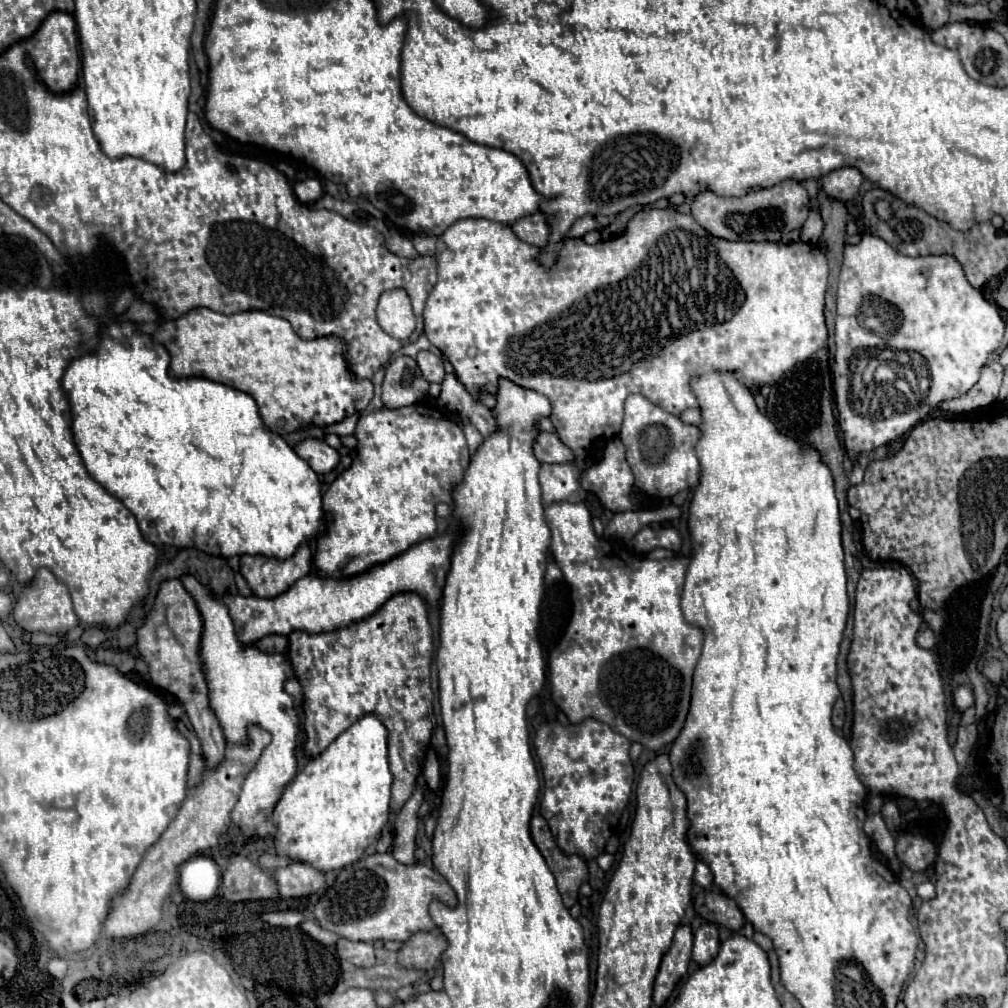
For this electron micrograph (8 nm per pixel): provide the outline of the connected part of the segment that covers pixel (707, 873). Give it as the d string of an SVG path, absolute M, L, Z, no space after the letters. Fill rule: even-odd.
M697 862L697 868L695 868L695 874L693 874L693 882L701 888L707 888L713 884L713 876L711 876L711 870L707 868L707 864L703 862Z

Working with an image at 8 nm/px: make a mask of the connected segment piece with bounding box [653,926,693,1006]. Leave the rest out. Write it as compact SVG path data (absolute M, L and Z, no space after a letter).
M679 926L669 950L665 952L657 978L655 978L655 990L653 990L653 1002L661 1006L681 976L687 972L687 964L691 960L691 948L693 948L693 932L689 926Z

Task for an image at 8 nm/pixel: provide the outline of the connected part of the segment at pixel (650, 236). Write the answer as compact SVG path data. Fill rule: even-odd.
M653 208L647 212L637 212L625 232L617 238L597 242L593 246L585 244L581 238L577 240L567 240L561 250L557 252L557 260L551 268L545 268L539 262L541 248L529 246L527 242L519 240L515 232L509 226L501 226L497 222L485 220L485 218L467 218L467 220L457 220L453 226L449 226L439 238L437 238L437 274L439 280L435 288L431 290L427 304L425 304L425 334L429 334L429 342L435 344L441 352L445 352L455 368L455 376L459 382L465 386L465 390L477 398L479 392L489 392L497 394L499 378L509 378L513 384L527 388L527 390L537 390L539 394L547 396L551 400L551 420L555 426L555 434L559 440L571 448L575 454L573 462L563 462L563 464L541 464L539 470L539 482L541 482L541 504L549 506L553 502L583 502L587 492L579 486L579 476L581 470L585 468L585 458L587 458L587 448L597 436L617 436L623 420L623 402L629 394L645 394L653 404L661 406L669 414L681 414L687 408L697 408L699 402L691 390L691 382L711 374L711 372L725 372L729 370L735 374L743 386L753 388L753 386L765 386L765 384L775 384L779 378L783 378L797 362L805 362L811 358L817 350L827 346L827 326L825 326L825 316L823 316L823 306L825 306L825 288L827 288L827 258L819 248L813 248L811 244L805 242L729 242L723 238L713 238L705 228L697 226L695 218L691 214L681 214L675 208ZM477 348L477 356L469 358L467 350Z

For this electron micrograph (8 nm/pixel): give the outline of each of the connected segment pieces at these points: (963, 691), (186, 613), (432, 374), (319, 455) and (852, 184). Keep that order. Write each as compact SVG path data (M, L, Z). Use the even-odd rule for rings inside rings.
M958 685L953 693L954 703L956 707L963 711L971 707L974 702L974 693L973 690L967 686Z
M167 580L159 588L153 612L137 630L137 650L149 666L151 682L157 688L163 688L173 694L185 708L195 734L201 740L205 762L209 766L217 766L225 754L225 736L215 712L209 706L209 688L199 658L201 634L203 618L193 596L185 590L181 580Z
M419 352L417 354L417 364L419 364L419 370L423 372L427 382L441 382L443 380L445 370L443 370L443 362L441 362L439 354Z
M307 438L301 440L293 446L293 450L309 462L309 466L317 472L317 474L327 474L329 470L333 470L339 462L339 454L337 450L333 450L331 446L327 446L323 440L317 438Z
M839 168L839 170L833 170L829 172L823 180L821 180L821 188L825 190L825 194L833 200L839 200L839 202L847 202L851 200L859 186L863 182L863 176L857 168Z

